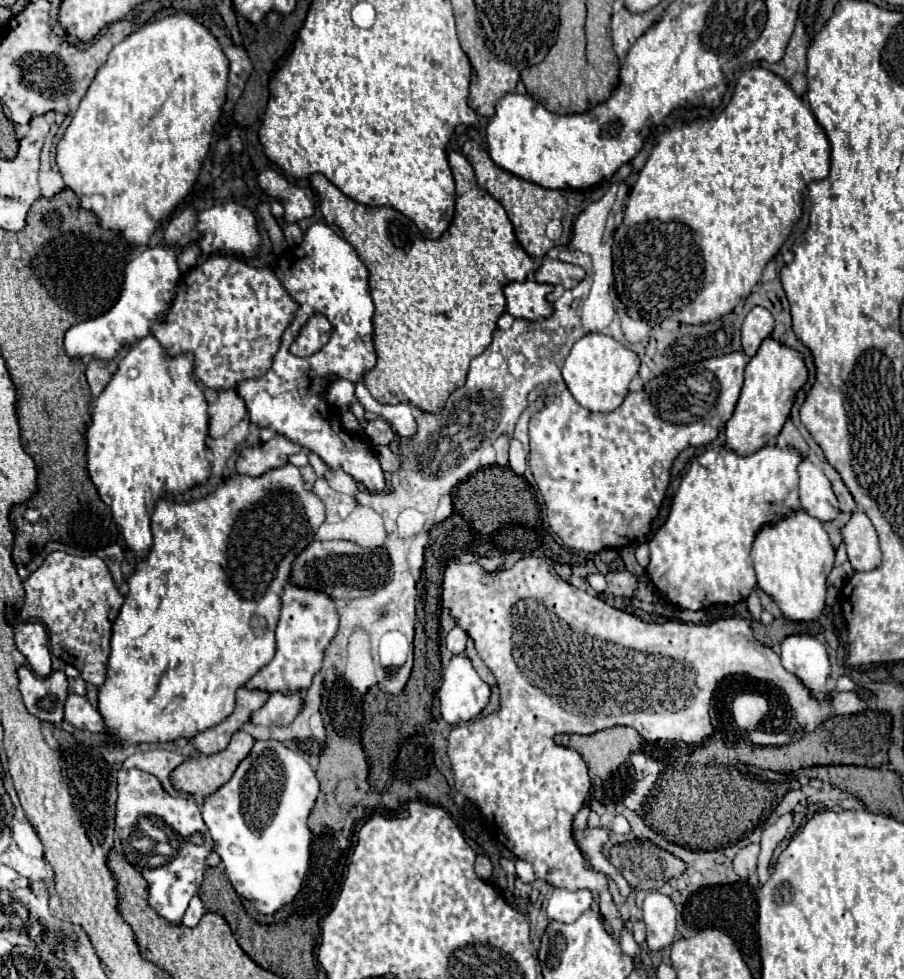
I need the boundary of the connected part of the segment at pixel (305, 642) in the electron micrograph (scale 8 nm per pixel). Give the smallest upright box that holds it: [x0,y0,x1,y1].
[249,583,339,693]

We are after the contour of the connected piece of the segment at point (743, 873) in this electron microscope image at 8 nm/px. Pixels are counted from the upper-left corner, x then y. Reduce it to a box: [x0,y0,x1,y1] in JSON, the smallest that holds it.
[733,843,759,879]

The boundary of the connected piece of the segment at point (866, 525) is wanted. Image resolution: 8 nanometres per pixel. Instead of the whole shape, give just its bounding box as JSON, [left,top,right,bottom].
[841,509,881,571]

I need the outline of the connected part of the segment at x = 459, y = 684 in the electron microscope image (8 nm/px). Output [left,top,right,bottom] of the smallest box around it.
[439,655,489,725]

